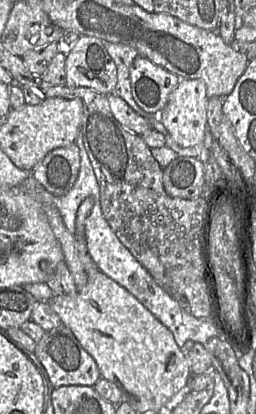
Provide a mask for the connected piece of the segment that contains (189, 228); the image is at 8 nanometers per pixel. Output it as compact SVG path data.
M88 87L43 88L46 98L79 99L83 104L79 138L99 184L103 217L134 258L168 289L178 289L196 318L211 317L212 304L204 279L200 231L206 196L181 199L169 196L163 186L163 169L141 135L130 132L113 116L107 95Z

